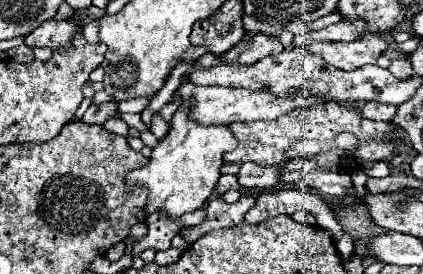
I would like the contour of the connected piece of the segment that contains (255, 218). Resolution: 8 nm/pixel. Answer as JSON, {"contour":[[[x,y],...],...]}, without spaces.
{"contour":[[[300,188],[290,190],[278,190],[278,192],[266,192],[256,200],[256,206],[246,212],[246,222],[252,226],[258,226],[266,222],[268,218],[274,218],[278,214],[294,214],[298,210],[306,210],[316,216],[318,226],[328,230],[334,240],[342,236],[342,228],[336,222],[330,208],[324,204],[324,200],[316,194],[310,194]]]}

